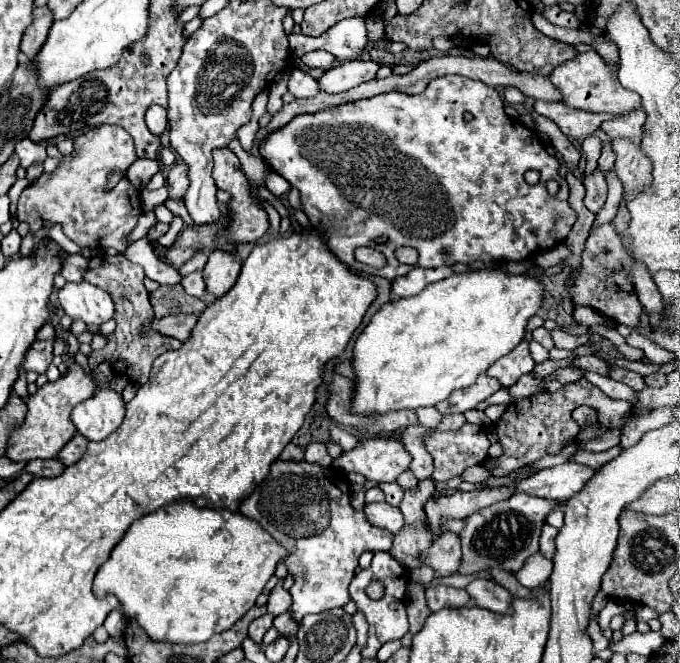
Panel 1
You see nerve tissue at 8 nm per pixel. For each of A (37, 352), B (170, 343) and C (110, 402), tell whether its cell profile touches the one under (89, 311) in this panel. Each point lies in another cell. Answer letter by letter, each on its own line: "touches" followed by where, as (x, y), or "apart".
A: apart
B: touches (106, 291)
C: apart

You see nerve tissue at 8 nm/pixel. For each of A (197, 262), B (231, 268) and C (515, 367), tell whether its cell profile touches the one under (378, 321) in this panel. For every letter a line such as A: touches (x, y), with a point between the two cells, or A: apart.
A: apart
B: apart
C: touches (504, 354)

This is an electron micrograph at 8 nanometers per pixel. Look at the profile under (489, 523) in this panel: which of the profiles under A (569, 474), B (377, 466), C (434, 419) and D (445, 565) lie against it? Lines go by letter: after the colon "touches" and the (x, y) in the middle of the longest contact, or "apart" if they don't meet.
A: touches (536, 496)
B: apart
C: apart
D: touches (461, 552)

